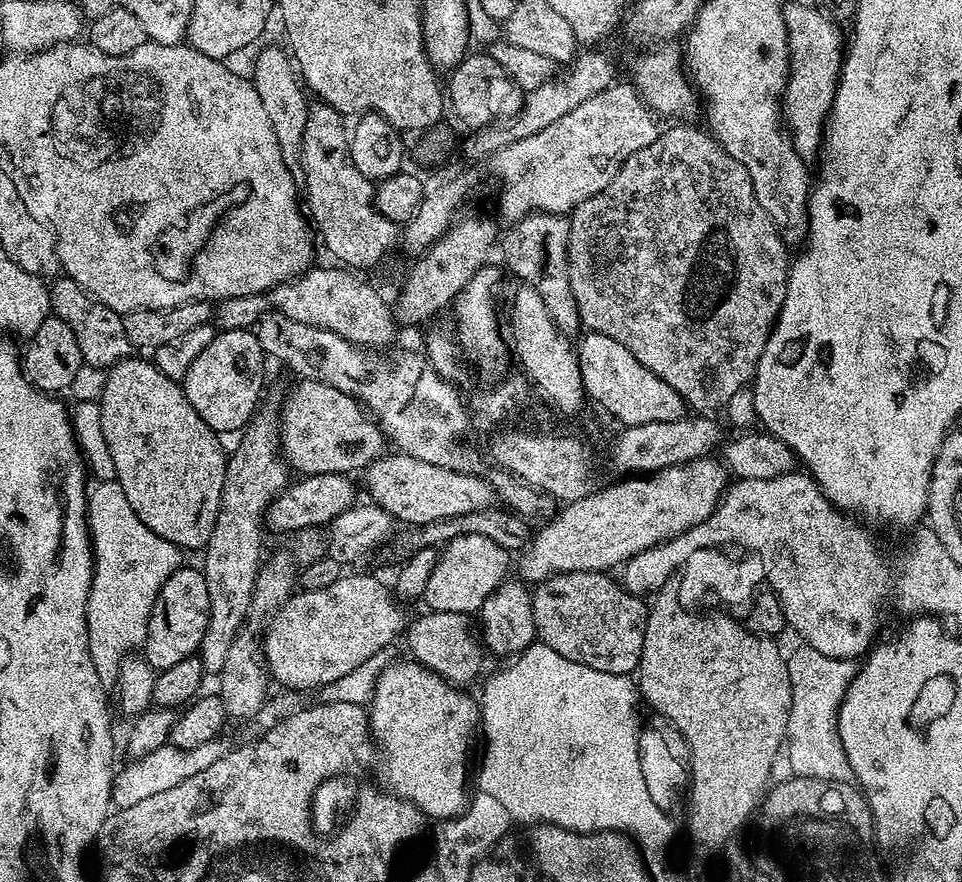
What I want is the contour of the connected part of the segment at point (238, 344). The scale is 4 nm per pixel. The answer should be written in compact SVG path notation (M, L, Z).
M245 329L217 331L210 346L194 358L182 387L190 406L198 410L202 422L209 424L213 432L239 433L257 415L256 403L264 388L264 363L266 357L255 331Z

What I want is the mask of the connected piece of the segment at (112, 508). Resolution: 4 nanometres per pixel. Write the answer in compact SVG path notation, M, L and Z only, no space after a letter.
M117 480L91 489L88 523L94 555L88 595L88 645L96 667L108 674L143 645L158 594L166 578L181 567L182 552L176 544L146 526Z

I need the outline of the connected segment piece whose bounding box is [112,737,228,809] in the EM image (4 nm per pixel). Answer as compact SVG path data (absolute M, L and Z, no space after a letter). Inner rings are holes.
M216 737L210 742L202 742L201 746L180 748L171 744L159 747L148 755L139 756L128 766L120 769L113 777L112 785L112 803L117 809L129 809L130 806L137 805L143 799L152 794L161 793L162 790L168 790L176 786L179 782L184 782L186 778L193 777L194 774L200 774L209 766L214 766L218 758L225 755L228 749L221 737Z

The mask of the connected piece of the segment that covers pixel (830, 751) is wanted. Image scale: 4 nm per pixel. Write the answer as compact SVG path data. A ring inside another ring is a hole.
M799 646L787 657L788 677L792 687L792 705L788 715L788 730L786 733L786 752L789 752L788 764L791 771L797 776L809 776L810 778L826 778L827 780L853 779L852 767L846 756L846 750L840 741L839 730L836 728L836 719L840 716L840 703L844 701L848 687L857 674L858 664L856 660L839 660L822 654L819 650L807 646Z

